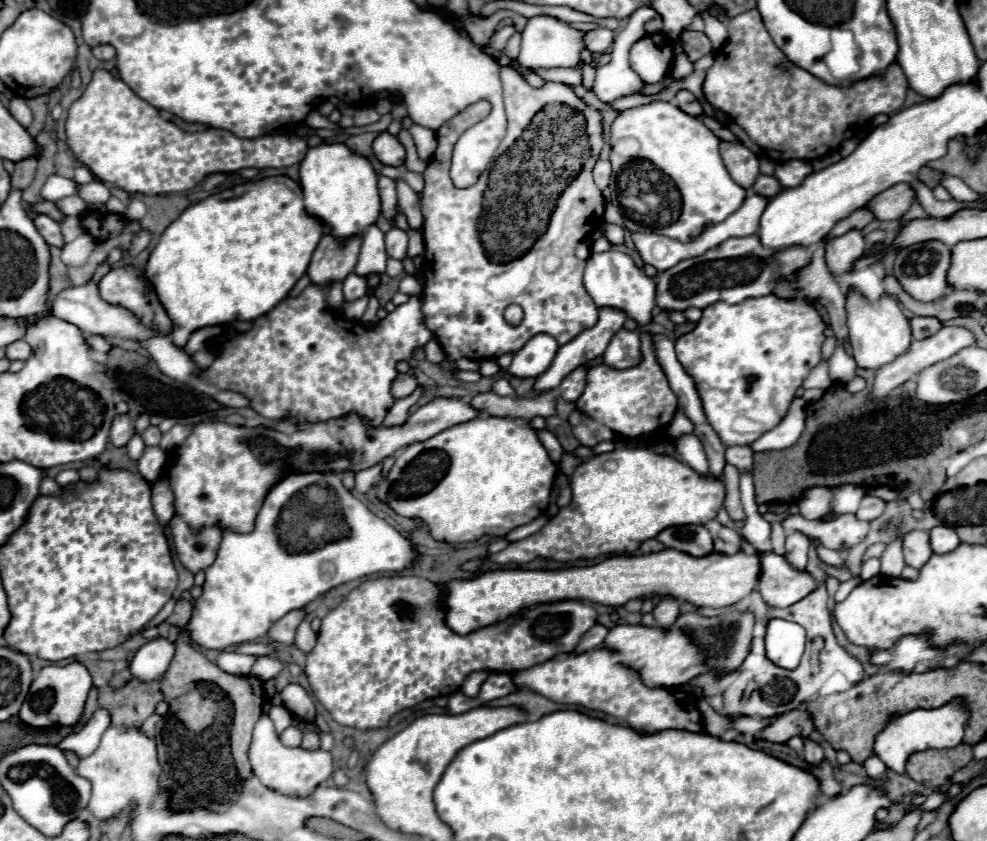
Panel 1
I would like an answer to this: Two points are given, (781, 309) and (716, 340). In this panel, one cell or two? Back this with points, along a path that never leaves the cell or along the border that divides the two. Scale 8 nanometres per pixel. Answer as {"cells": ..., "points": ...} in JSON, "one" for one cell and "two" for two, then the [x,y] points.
{"cells":"one","points":[[745,315],[732,342]]}

